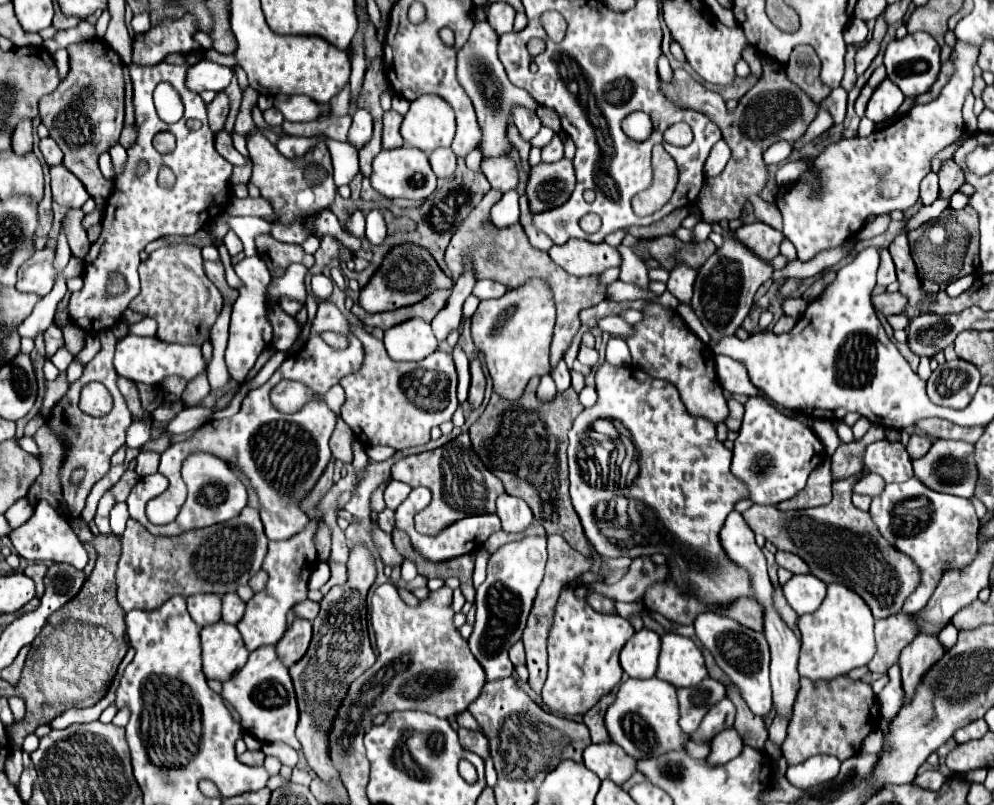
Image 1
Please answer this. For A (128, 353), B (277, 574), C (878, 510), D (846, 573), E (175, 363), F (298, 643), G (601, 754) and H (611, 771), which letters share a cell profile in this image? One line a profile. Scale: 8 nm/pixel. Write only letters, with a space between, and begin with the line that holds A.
A E
B
C
D
F
G H

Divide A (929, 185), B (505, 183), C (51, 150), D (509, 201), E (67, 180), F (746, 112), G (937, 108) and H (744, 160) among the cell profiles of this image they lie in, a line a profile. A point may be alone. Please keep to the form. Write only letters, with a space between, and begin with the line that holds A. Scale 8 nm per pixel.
A
B
C
D
E
F H
G

